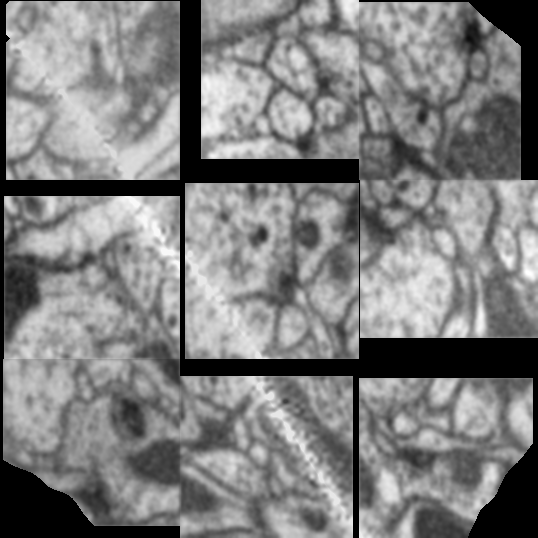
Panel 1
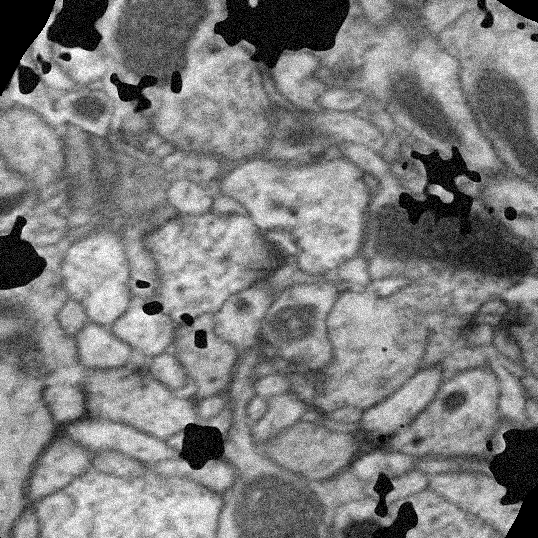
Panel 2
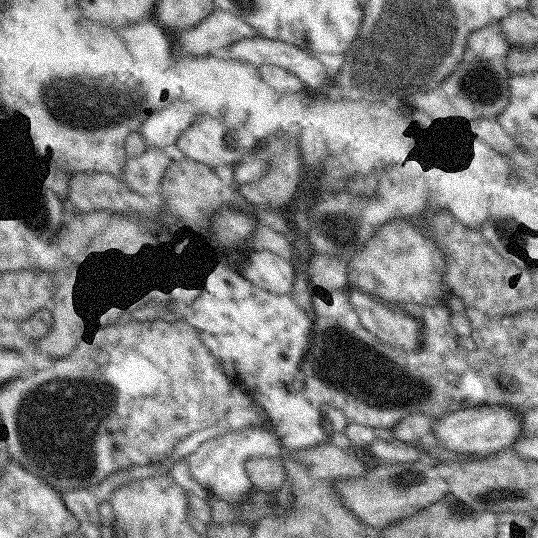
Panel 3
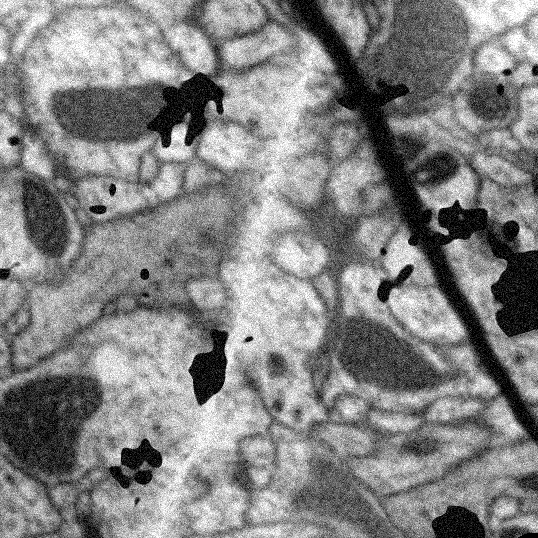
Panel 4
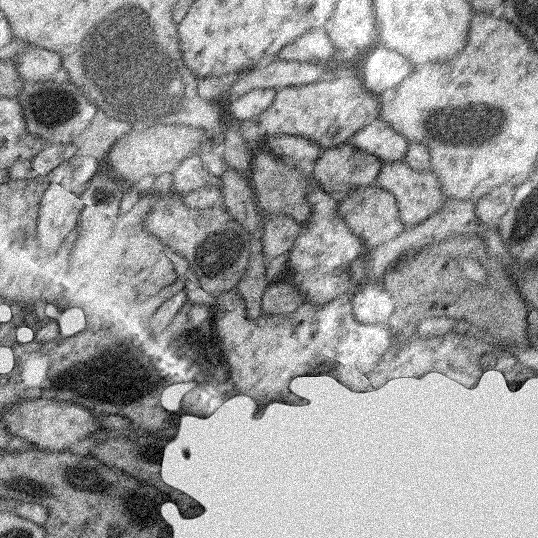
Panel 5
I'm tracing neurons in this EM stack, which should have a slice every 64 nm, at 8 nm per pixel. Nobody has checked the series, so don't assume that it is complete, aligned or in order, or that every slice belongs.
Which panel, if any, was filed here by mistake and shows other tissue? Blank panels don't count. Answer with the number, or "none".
none

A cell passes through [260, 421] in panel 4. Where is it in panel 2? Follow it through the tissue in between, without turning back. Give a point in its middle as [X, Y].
[294, 79]

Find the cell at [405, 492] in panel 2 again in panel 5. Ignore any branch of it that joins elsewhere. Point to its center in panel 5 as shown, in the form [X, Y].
[53, 155]

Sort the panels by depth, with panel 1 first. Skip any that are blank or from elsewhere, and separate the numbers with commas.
1, 2, 5, 3, 4

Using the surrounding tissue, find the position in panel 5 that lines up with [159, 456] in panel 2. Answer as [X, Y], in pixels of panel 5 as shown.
[272, 70]

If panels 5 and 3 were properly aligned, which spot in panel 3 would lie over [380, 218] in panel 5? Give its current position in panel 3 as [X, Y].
[174, 196]

